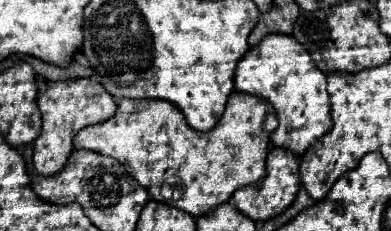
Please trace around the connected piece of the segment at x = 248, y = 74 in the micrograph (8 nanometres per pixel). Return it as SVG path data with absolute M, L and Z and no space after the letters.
M268 35L260 47L252 47L236 69L236 89L258 95L272 103L278 115L278 129L270 135L276 147L284 147L294 155L302 155L312 143L320 141L330 129L330 95L326 91L326 75L312 63L312 57L290 35Z

